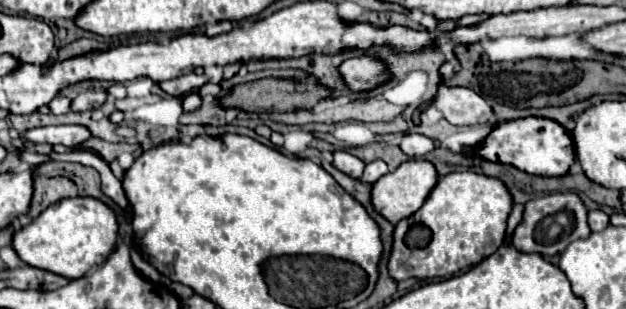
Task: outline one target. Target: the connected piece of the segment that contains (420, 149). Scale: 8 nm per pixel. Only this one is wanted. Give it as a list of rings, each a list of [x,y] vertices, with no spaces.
[[[406,134],[402,136],[400,148],[408,156],[424,156],[434,148],[434,142],[422,134]]]

